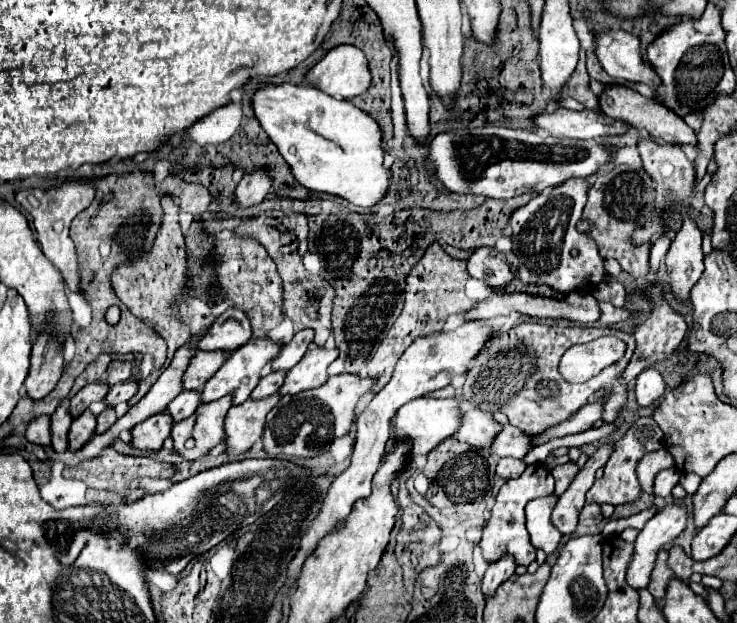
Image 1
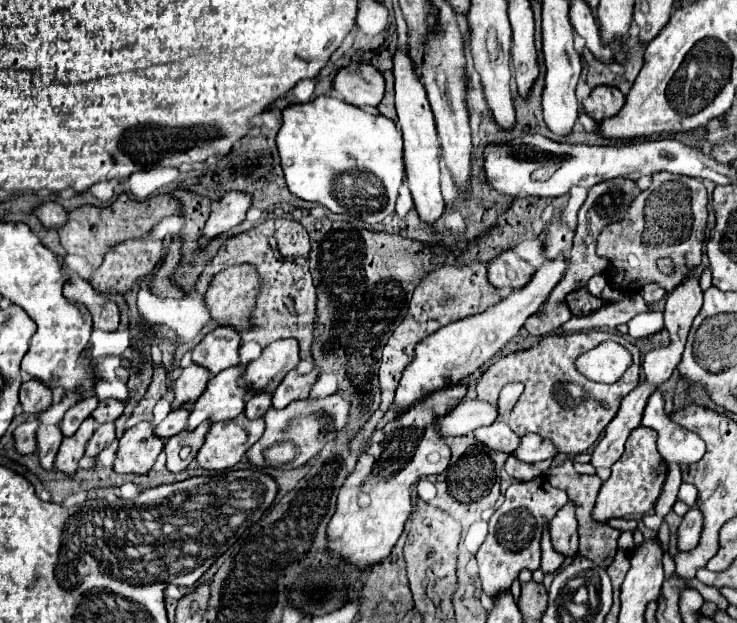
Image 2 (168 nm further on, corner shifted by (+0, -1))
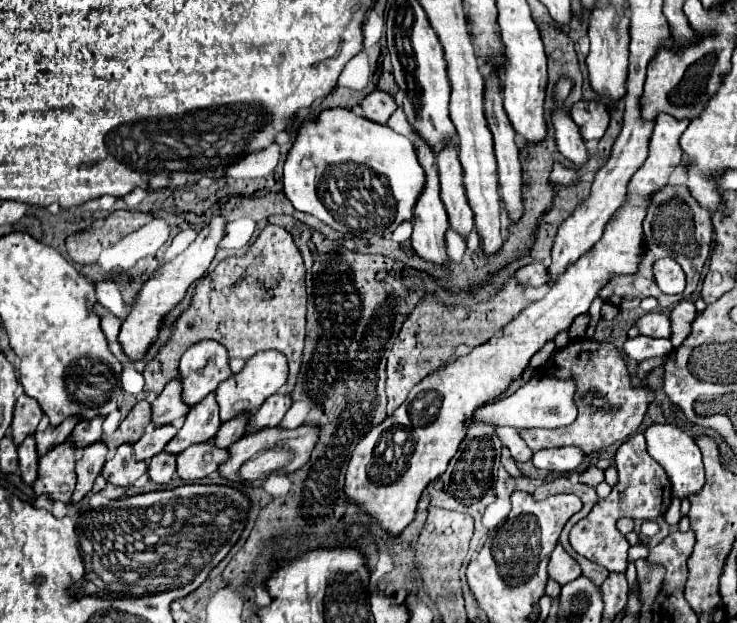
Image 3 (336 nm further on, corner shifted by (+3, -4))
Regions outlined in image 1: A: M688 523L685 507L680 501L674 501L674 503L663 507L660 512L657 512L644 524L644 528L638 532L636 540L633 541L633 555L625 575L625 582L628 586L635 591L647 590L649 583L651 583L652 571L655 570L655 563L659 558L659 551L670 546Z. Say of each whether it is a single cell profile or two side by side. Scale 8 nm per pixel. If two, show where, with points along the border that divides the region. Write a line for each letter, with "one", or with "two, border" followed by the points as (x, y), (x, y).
A: one

